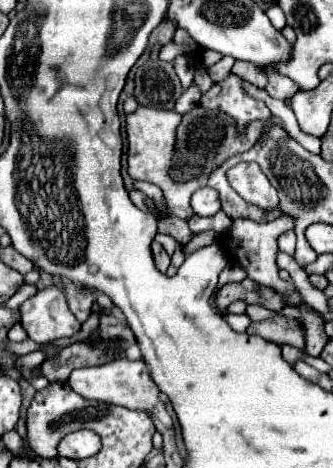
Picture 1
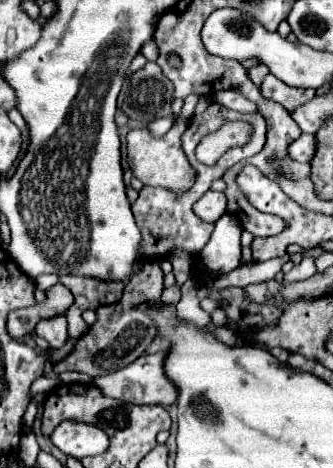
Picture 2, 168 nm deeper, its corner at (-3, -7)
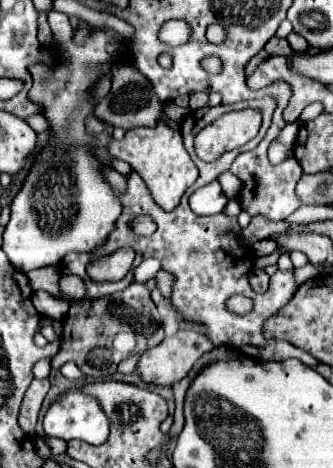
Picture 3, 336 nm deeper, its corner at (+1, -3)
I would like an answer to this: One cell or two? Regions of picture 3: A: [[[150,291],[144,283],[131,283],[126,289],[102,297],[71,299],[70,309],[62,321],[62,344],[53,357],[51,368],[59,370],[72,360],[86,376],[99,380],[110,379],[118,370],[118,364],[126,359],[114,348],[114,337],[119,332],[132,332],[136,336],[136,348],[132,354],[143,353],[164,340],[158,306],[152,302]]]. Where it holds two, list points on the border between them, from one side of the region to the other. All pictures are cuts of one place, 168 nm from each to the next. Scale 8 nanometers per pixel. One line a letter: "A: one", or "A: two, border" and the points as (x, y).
A: one

